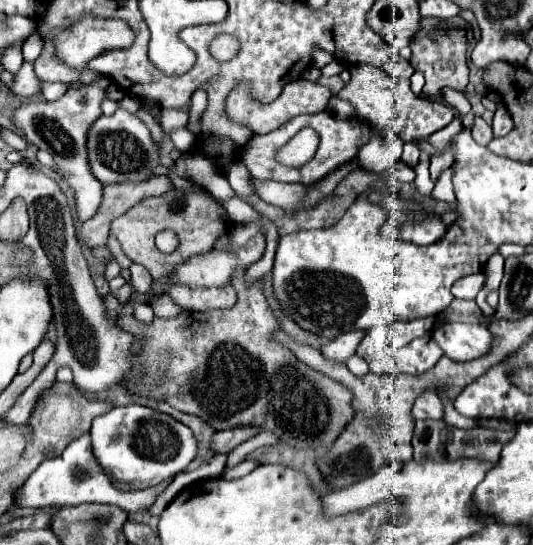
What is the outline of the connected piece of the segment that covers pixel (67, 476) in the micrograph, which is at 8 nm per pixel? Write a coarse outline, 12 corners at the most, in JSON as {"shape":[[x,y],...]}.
{"shape":[[89,432],[19,490],[23,508],[115,504],[149,510],[173,482],[123,492],[99,468]]}

